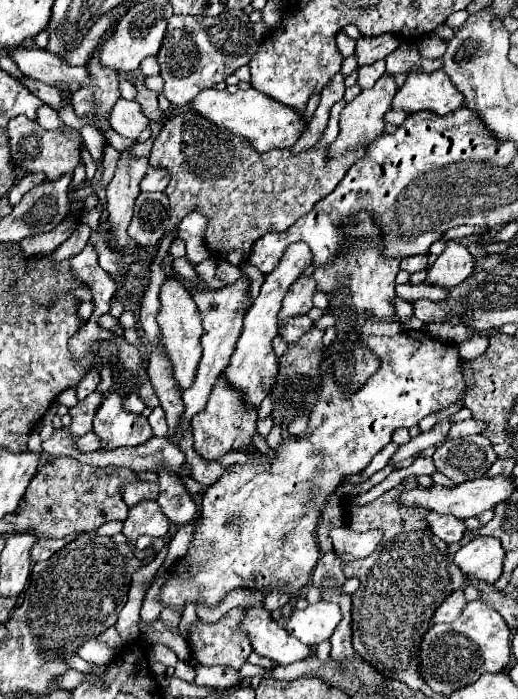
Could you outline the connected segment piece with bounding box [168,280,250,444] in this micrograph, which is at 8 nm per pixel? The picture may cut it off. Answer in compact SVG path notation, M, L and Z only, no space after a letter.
M238 280L232 286L226 286L224 290L196 290L192 286L188 286L192 292L192 298L200 310L202 316L202 326L204 326L204 334L202 334L202 360L196 372L196 380L194 386L190 390L186 390L186 394L182 394L182 402L184 402L184 412L180 416L178 428L172 436L168 436L168 440L172 444L178 444L182 440L182 436L190 430L190 420L194 418L194 414L202 412L206 408L208 396L214 388L214 382L218 380L218 376L222 374L222 370L226 368L226 362L230 360L230 354L234 352L234 342L238 340L238 334L242 330L242 318L250 306L250 296L248 296L248 282L246 280Z

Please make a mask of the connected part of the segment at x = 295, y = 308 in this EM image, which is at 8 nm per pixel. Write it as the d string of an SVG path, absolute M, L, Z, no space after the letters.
M300 276L288 290L282 308L278 312L278 328L290 318L290 316L300 316L306 314L312 308L312 294L316 292L314 278L304 278Z

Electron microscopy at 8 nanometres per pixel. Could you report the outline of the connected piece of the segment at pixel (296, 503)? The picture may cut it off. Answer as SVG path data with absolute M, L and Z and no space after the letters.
M398 332L396 336L366 336L366 346L376 352L380 356L380 362L382 362L382 368L370 378L370 382L366 382L366 386L362 386L362 390L358 390L356 394L352 396L344 396L340 392L340 388L334 384L334 380L328 376L328 366L326 366L326 376L322 380L322 392L320 392L320 400L318 400L318 406L312 410L310 414L310 424L308 424L308 430L298 436L296 440L284 440L284 446L278 450L278 458L270 458L266 454L260 454L260 458L252 460L250 464L234 464L230 470L226 470L220 480L216 484L212 484L204 496L202 496L202 514L200 518L194 522L194 532L192 532L192 546L188 550L188 554L184 558L190 558L190 568L186 572L178 572L176 568L172 568L168 574L166 574L166 582L162 584L160 588L160 602L164 608L172 608L176 612L184 612L186 604L196 604L196 606L208 606L208 608L216 608L228 592L232 590L238 590L238 588L254 588L254 590L284 590L290 594L290 598L296 598L300 594L300 590L308 584L310 580L310 574L312 574L312 568L316 566L316 560L320 558L320 550L316 548L316 538L314 538L314 530L316 530L316 524L318 524L318 518L320 518L320 512L322 512L322 506L328 498L330 492L334 492L340 482L342 482L342 476L346 474L356 474L360 470L364 470L370 460L374 458L374 454L378 454L390 440L392 440L392 434L396 428L410 428L414 424L418 424L424 416L428 414L434 414L446 406L452 406L460 396L462 396L462 390L466 388L466 382L464 382L464 376L462 376L462 358L458 354L458 348L452 346L452 344L446 344L442 340L437 340L428 333L416 334L416 332Z

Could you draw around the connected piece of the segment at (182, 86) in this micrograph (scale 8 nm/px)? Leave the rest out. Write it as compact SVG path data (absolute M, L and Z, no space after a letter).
M228 10L220 16L172 16L158 52L160 74L164 78L164 96L174 106L190 104L196 94L226 80L240 66L248 64L258 52L250 16L244 10Z

